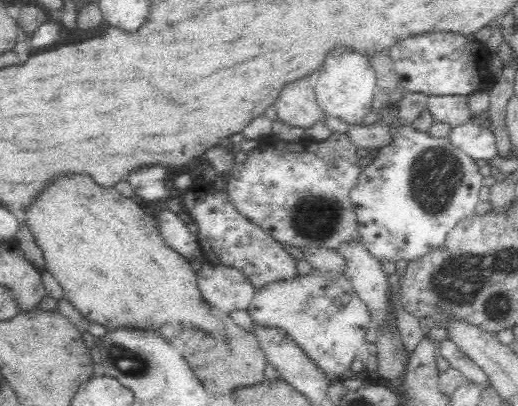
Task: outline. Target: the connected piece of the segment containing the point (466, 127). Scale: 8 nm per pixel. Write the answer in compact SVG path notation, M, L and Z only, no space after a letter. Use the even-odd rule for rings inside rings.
M487 111L472 114L466 123L453 128L448 135L455 147L462 147L473 159L493 159L497 156L498 144Z

